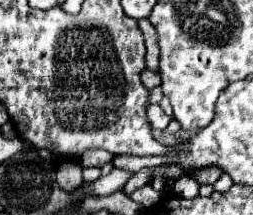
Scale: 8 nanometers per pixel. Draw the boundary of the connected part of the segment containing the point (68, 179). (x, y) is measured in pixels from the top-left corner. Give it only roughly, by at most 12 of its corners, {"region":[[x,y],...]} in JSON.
{"region":[[75,161],[57,165],[57,183],[65,191],[83,185],[83,169]]}

